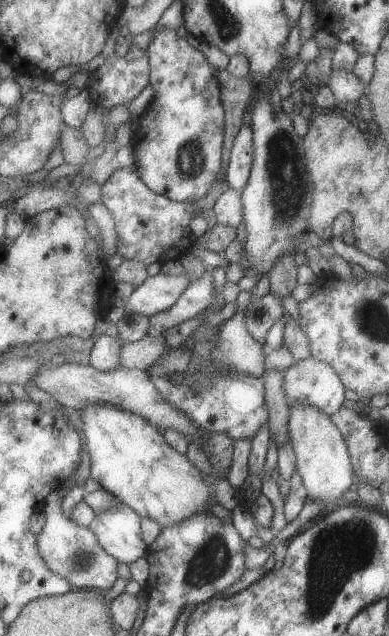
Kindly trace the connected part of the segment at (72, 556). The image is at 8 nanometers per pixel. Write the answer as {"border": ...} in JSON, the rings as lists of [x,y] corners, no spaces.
{"border":[[[63,485],[44,498],[41,509],[45,513],[45,522],[36,535],[38,552],[46,562],[46,566],[50,568],[50,572],[66,578],[72,589],[94,589],[104,593],[119,577],[116,573],[117,560],[100,548],[90,527],[76,526],[71,518],[66,518],[62,514],[60,504],[66,494]]]}

